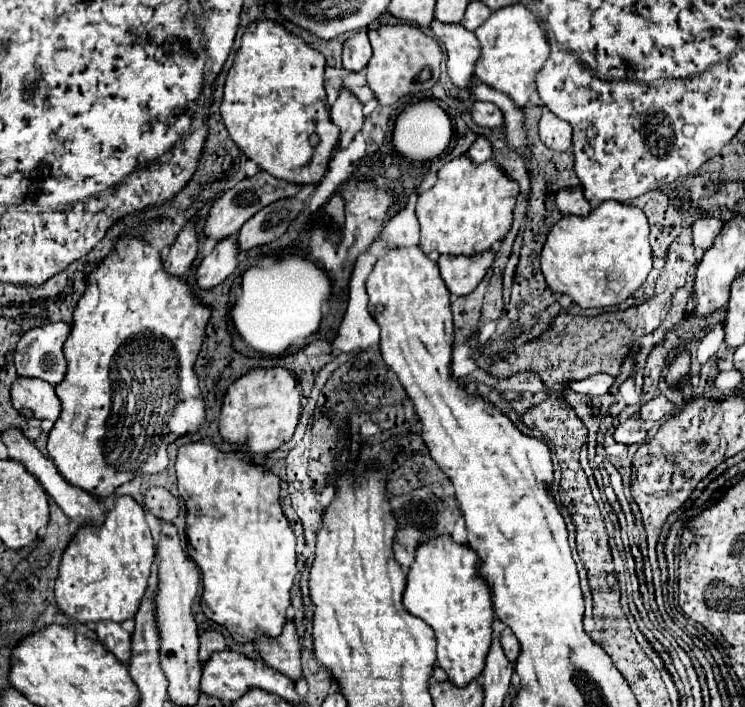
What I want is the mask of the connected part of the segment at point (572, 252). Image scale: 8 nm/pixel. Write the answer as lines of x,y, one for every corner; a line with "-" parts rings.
601,202
585,218
563,216
549,232
541,252
543,276
557,294
567,294
581,308
621,304
651,272
649,222
641,208
631,204

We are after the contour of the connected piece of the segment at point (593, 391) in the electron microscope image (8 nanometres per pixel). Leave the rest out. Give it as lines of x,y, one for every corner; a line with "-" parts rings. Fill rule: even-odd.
595,374
595,376
589,376
585,380
577,380
577,382
571,382
569,388
573,392
579,392
579,394
589,394
589,396
599,396
599,394
605,394
611,384
613,384
613,376
609,374

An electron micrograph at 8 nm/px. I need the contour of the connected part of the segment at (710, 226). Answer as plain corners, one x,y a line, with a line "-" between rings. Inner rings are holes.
699,218
697,222
693,222
691,230
693,230
693,244
695,244
695,248
709,250
713,246
715,238
721,232
721,226
723,226
723,222
717,220
717,218

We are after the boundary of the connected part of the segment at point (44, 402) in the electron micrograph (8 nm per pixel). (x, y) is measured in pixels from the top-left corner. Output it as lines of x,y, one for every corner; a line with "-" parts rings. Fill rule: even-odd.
17,378
11,386
11,402
27,418
55,422
61,412
53,386
37,378

